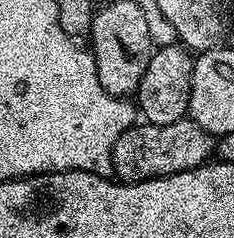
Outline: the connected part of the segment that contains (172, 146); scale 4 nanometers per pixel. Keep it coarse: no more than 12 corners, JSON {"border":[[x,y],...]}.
{"border":[[194,121],[135,123],[110,158],[119,182],[192,171],[216,138]]}

